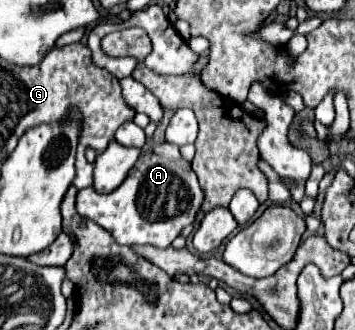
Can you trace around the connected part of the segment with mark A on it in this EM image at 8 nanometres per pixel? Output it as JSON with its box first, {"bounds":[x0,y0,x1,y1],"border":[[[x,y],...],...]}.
{"bounds":[75,141,203,247],"border":[[[163,141],[149,153],[143,153],[129,171],[127,179],[111,193],[97,193],[93,187],[77,193],[75,209],[81,217],[95,221],[111,233],[119,245],[153,245],[169,247],[183,227],[191,225],[203,203],[203,189],[191,163],[181,157],[179,147]]]}

